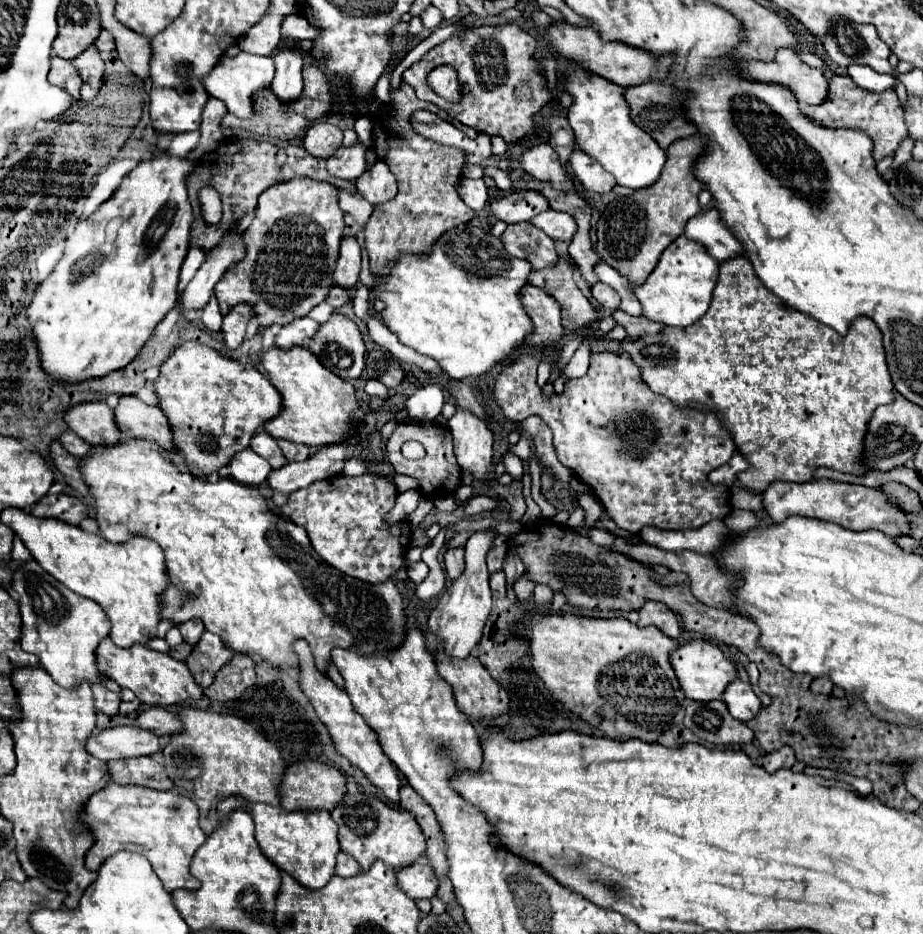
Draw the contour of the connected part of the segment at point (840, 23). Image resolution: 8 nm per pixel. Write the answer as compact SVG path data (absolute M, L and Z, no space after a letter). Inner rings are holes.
M834 18L822 44L838 66L866 64L880 74L894 74L894 68L888 62L890 48L870 24L854 24L848 18Z

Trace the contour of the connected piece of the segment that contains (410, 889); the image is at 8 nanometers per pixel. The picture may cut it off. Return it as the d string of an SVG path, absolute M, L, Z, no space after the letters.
M420 860L412 866L398 870L396 878L398 878L400 890L412 900L420 900L420 898L430 900L438 888L438 878L434 874L434 868L426 860Z

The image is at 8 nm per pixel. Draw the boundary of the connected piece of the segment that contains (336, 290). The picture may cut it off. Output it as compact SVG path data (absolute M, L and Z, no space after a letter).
M334 286L334 288L330 290L328 298L326 298L326 302L328 302L334 310L338 310L338 308L344 306L344 304L348 304L350 300L352 300L352 292L350 292L350 290L344 290L344 288L340 288L340 286Z

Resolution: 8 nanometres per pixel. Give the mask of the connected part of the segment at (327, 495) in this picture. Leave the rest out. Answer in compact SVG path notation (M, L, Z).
M340 474L290 494L280 512L308 532L312 548L330 566L346 572L346 576L378 584L400 570L404 552L410 546L410 528L404 522L394 524L390 530L384 524L384 516L392 510L394 502L396 488L388 480L376 474L362 474L356 478Z

